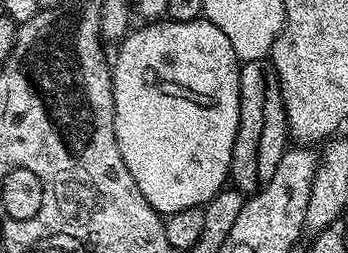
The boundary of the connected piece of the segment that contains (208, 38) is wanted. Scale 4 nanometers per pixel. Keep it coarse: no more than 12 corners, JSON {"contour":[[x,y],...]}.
{"contour":[[206,19],[111,66],[126,171],[161,215],[225,188],[240,62]]}

